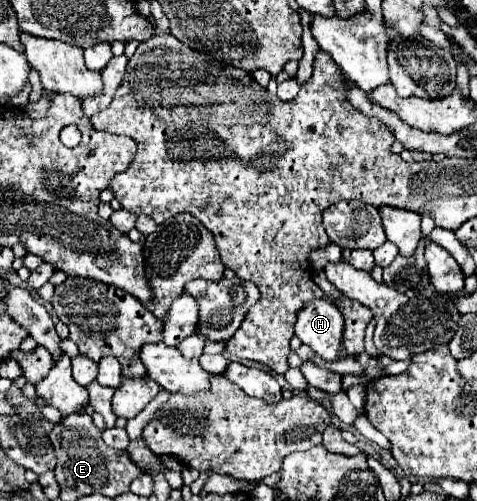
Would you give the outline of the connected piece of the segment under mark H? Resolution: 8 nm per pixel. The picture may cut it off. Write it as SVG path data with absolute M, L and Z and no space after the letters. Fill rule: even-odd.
M307 302L297 316L295 336L323 360L335 362L343 340L343 316L333 302Z

